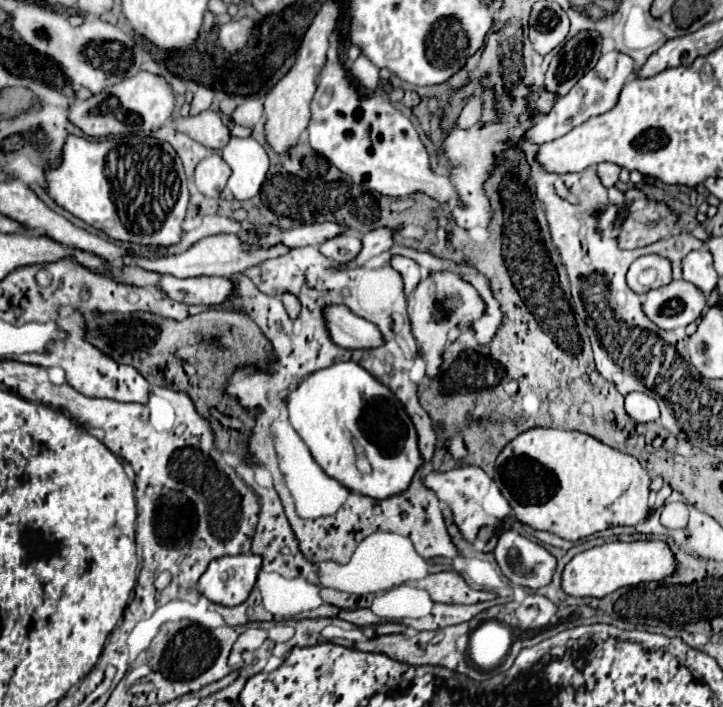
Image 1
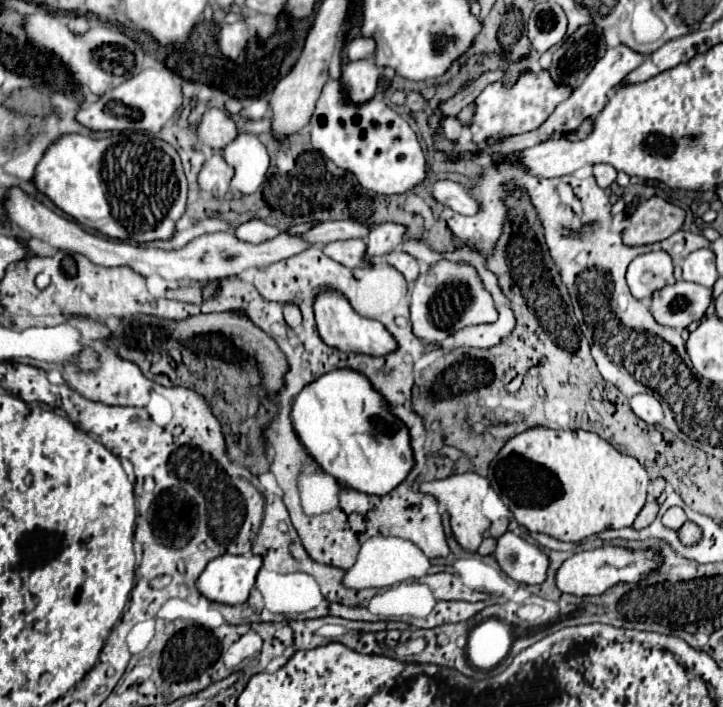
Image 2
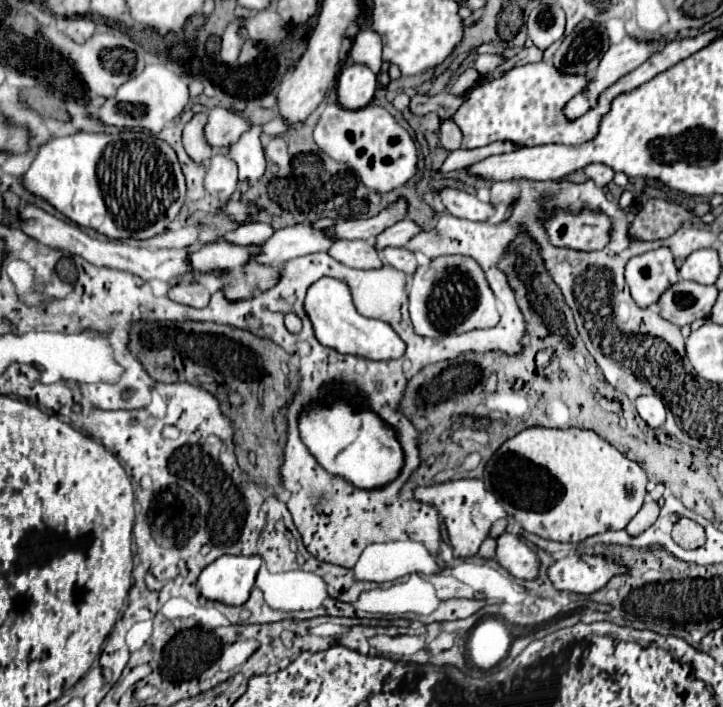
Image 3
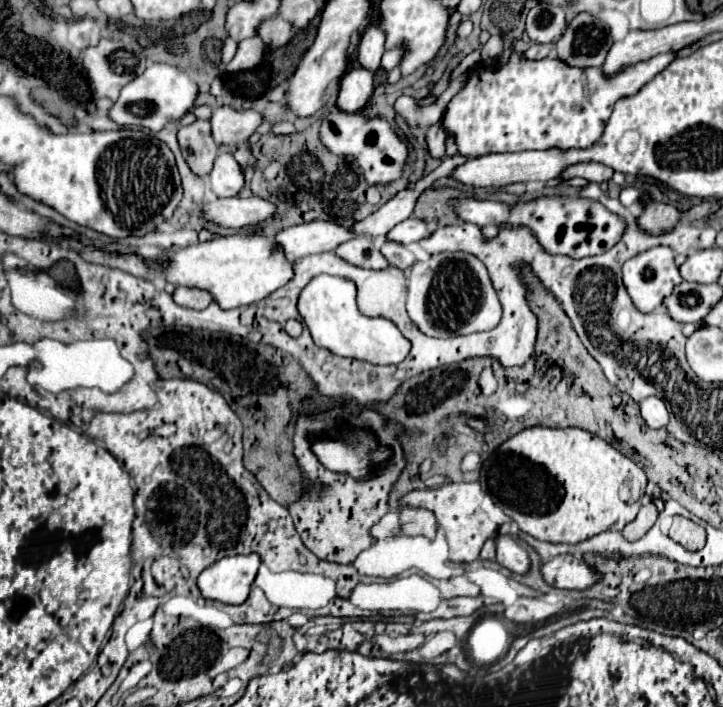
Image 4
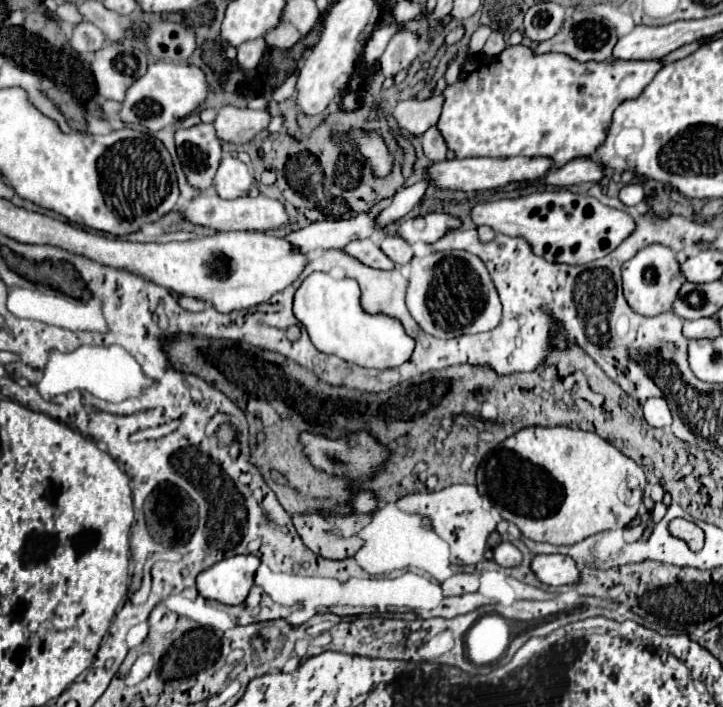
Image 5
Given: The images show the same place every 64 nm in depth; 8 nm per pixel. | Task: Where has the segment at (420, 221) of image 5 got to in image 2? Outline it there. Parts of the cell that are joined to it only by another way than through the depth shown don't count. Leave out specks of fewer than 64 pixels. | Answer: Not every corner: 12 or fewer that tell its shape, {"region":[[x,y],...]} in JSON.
{"region":[[374,226],[366,236],[366,258],[382,256],[402,246],[406,228]]}

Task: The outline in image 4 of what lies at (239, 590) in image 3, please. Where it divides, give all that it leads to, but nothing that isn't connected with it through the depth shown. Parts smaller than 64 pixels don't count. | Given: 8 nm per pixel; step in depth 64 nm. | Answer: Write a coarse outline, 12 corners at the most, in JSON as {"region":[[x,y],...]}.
{"region":[[258,554],[226,556],[198,576],[208,600],[242,604]]}

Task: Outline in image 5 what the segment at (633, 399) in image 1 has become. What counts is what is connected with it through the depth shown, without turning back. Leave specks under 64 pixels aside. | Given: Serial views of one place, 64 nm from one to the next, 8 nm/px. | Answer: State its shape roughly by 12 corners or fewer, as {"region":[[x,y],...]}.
{"region":[[648,398],[644,418],[650,426],[662,428],[672,422],[664,398]]}

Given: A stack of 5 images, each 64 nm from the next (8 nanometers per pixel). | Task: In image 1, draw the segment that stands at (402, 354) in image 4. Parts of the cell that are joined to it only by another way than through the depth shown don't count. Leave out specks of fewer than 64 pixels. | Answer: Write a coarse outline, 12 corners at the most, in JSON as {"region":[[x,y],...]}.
{"region":[[344,306],[324,316],[332,340],[342,348],[382,344],[372,322]]}

